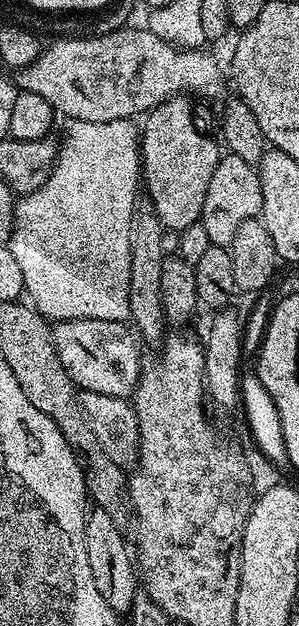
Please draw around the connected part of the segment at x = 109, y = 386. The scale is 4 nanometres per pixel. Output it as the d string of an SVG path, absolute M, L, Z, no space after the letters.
M102 318L58 320L52 324L52 341L54 350L58 350L58 362L62 362L62 370L70 374L77 389L125 398L131 397L136 391L142 359L140 348L136 345L137 337L125 321Z

